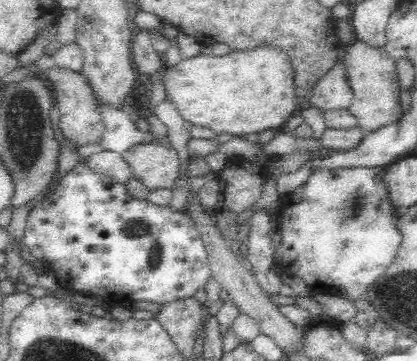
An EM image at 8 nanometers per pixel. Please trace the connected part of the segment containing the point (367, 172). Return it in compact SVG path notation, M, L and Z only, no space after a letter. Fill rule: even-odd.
M351 166L351 167L337 167L337 169L320 169L314 170L307 180L299 185L295 190L288 194L282 194L280 197L280 210L278 211L278 228L281 232L281 243L278 253L280 258L276 263L277 268L287 276L297 276L306 283L307 287L311 289L313 294L334 294L344 298L362 299L365 298L367 290L371 285L375 284L375 279L379 275L385 273L385 269L391 265L393 257L397 253L401 241L401 233L395 227L395 209L391 205L389 194L387 193L387 186L383 180L386 166L367 167L367 166Z

